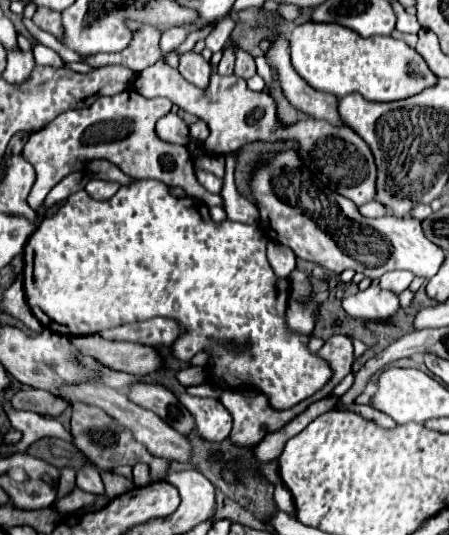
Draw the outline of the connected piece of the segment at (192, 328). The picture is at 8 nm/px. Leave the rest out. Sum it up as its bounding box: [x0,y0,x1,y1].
[22,180,332,410]

